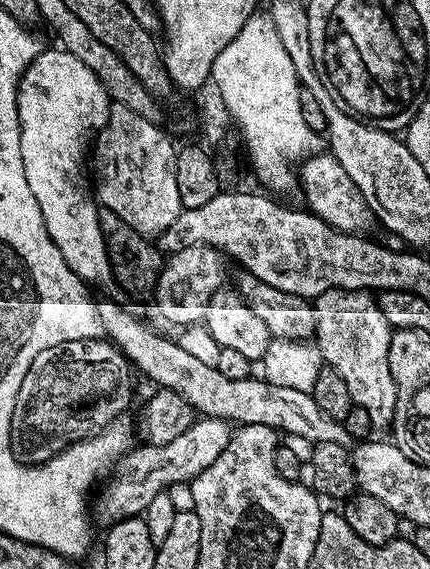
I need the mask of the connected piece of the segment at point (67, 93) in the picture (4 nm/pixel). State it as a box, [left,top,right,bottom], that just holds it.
[17,47,113,288]

